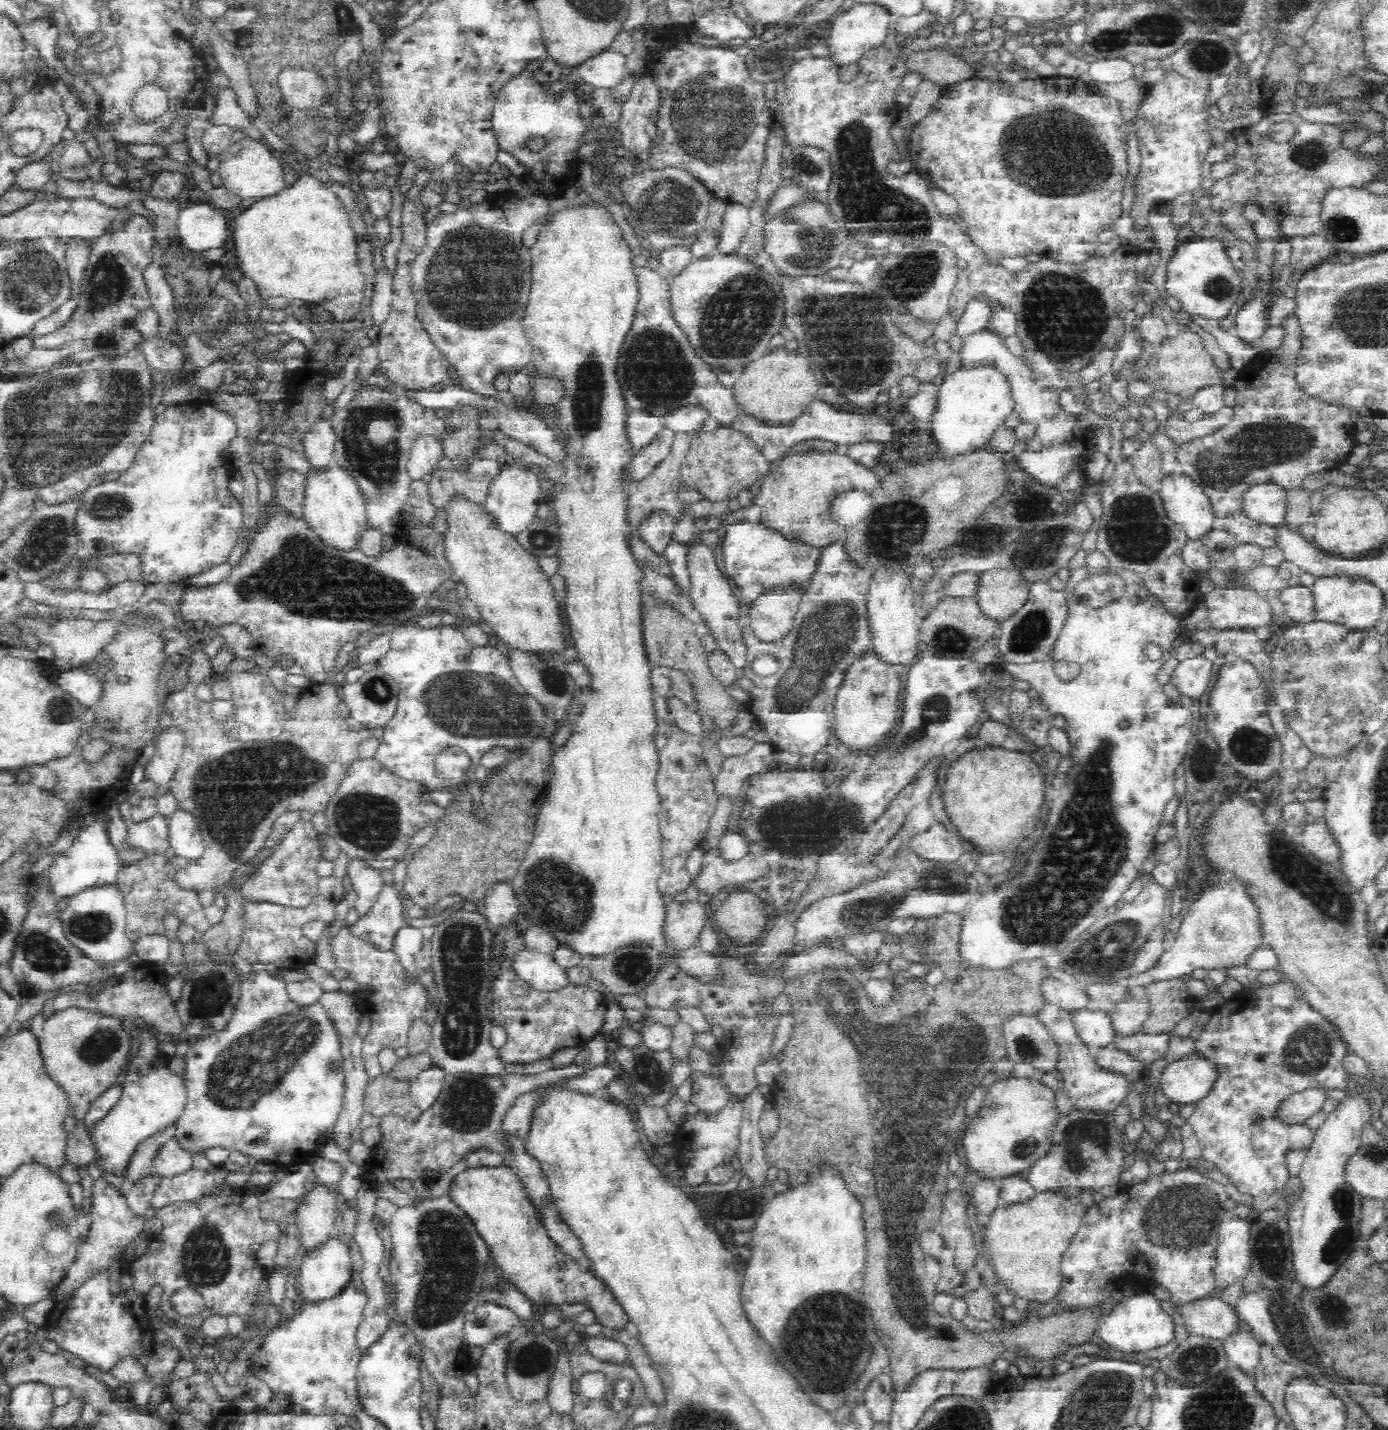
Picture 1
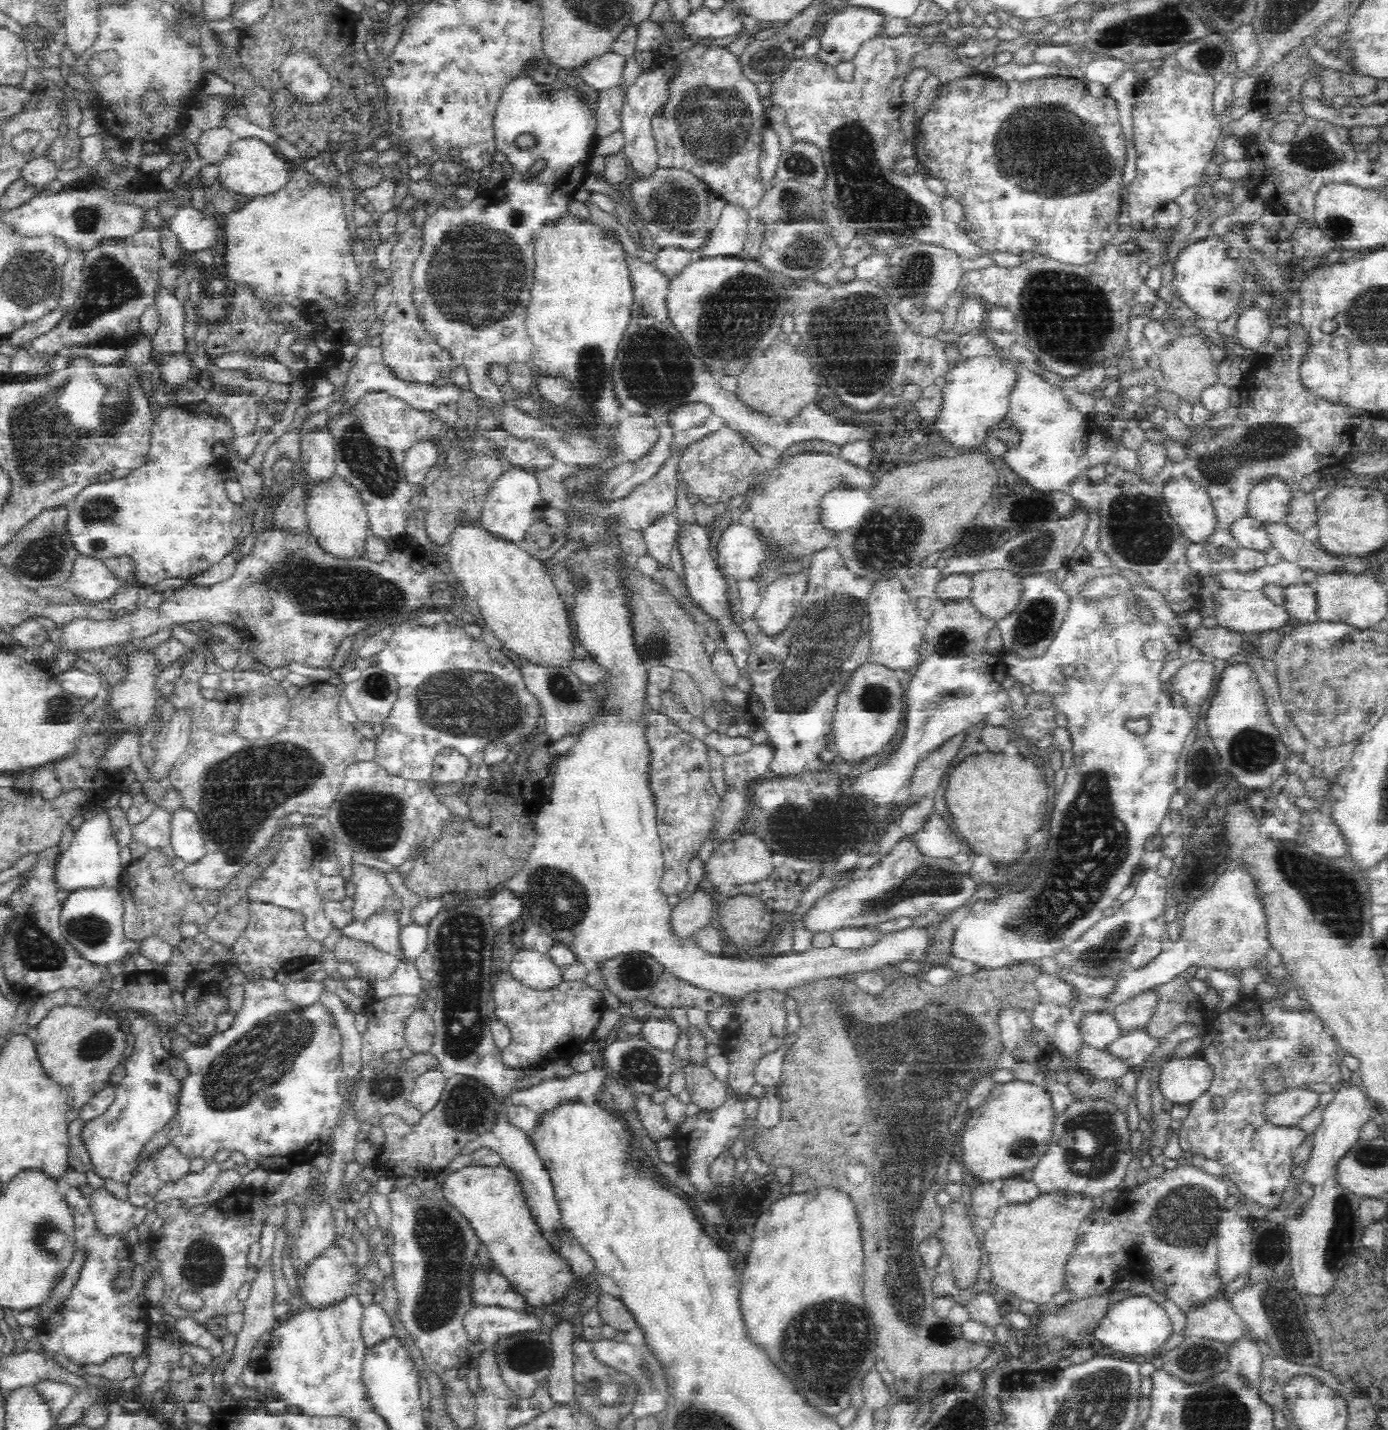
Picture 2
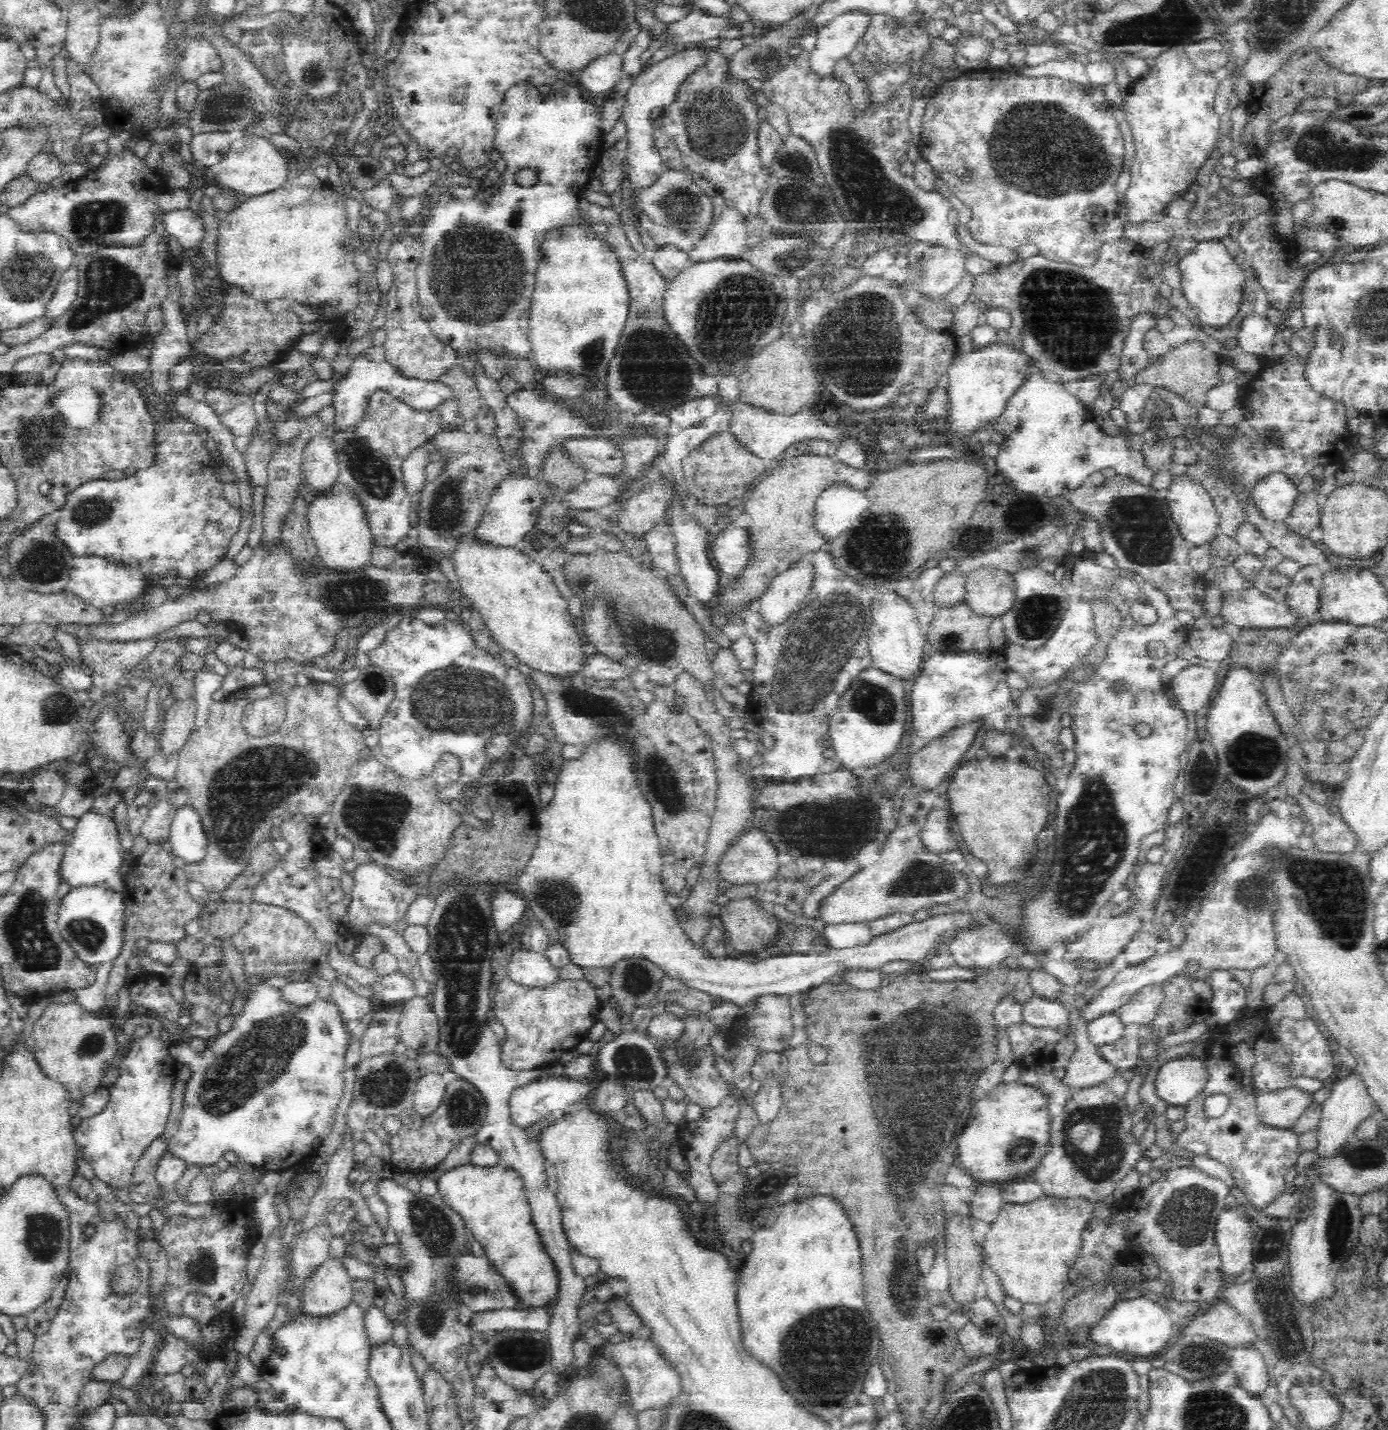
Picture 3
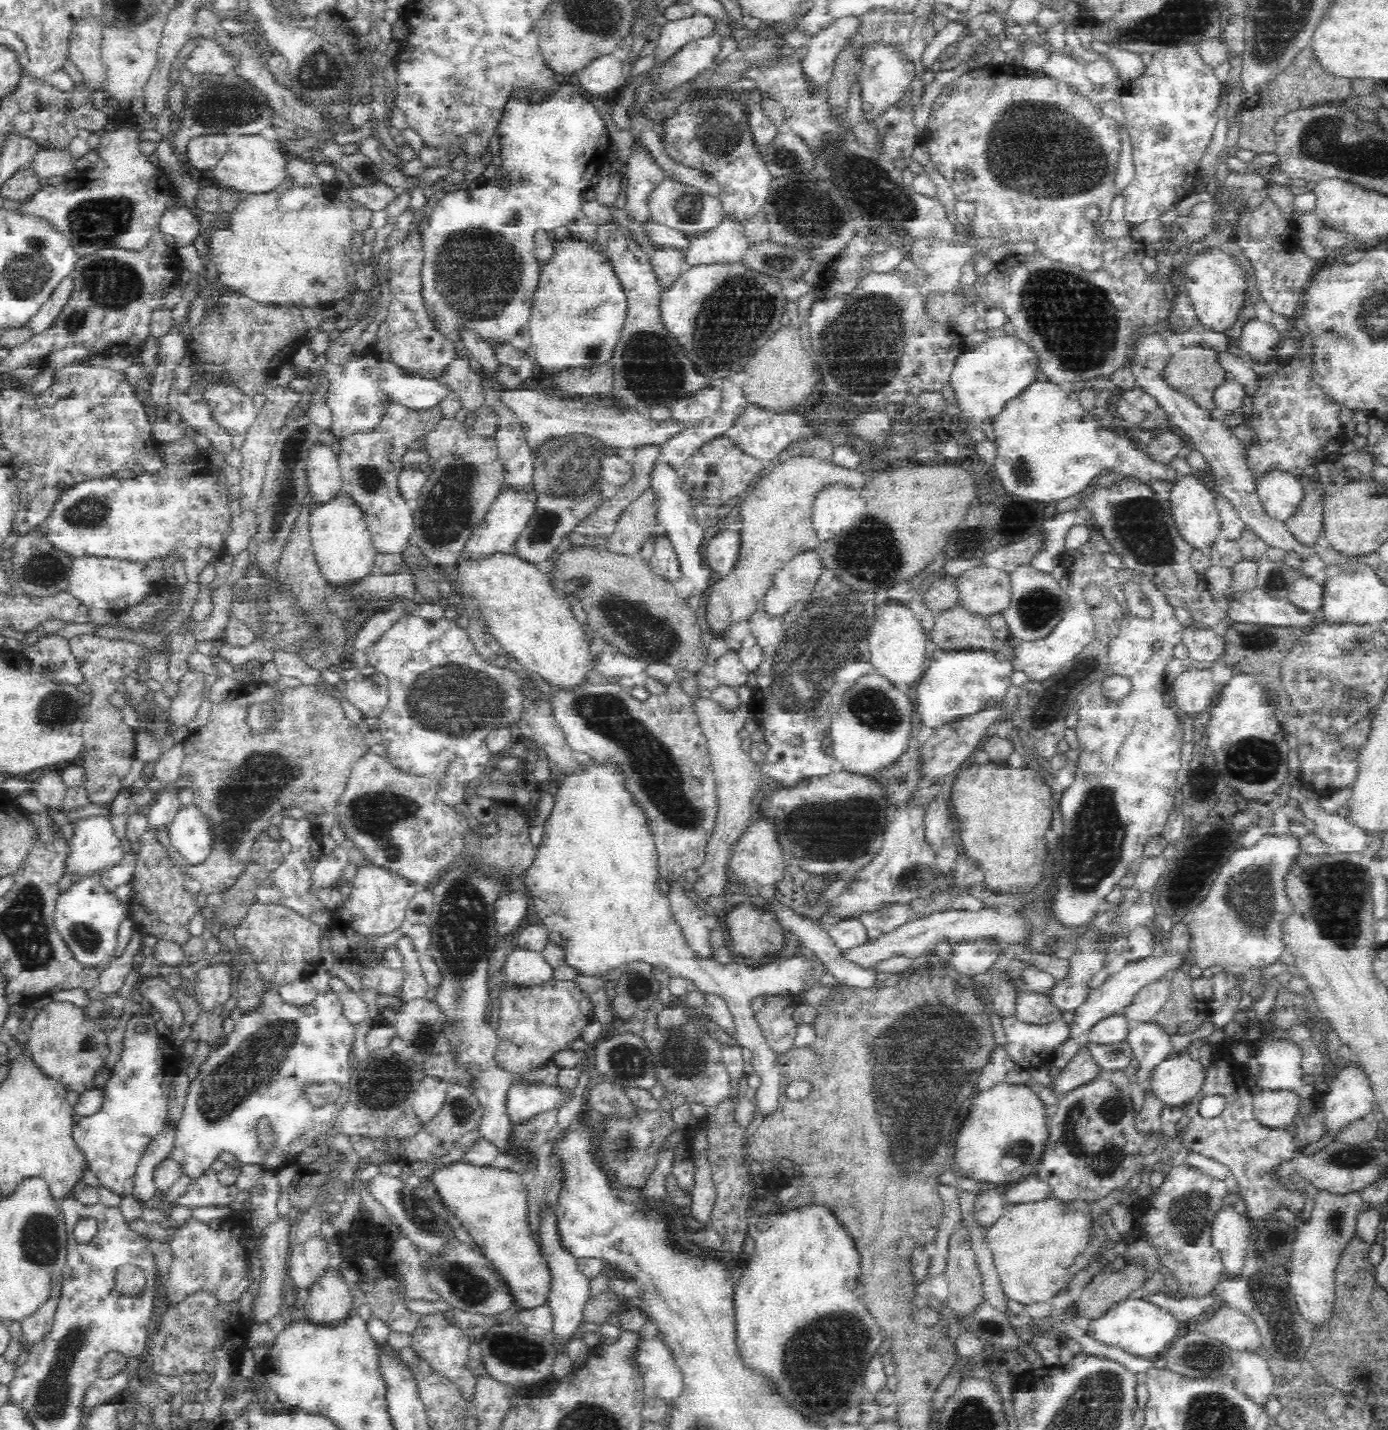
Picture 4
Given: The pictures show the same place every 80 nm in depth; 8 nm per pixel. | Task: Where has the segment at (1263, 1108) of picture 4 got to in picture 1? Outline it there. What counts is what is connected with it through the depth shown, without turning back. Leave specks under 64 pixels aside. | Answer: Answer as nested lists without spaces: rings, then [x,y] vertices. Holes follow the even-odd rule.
[[[1310,1088],[1282,1099],[1276,1108],[1276,1119],[1286,1125],[1304,1124],[1313,1115],[1321,1112],[1328,1099],[1325,1090]]]

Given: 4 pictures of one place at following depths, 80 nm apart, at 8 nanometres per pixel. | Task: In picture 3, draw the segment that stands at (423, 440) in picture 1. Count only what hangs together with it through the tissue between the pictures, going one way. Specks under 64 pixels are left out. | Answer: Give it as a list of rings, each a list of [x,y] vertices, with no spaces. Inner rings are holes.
[[[427,445],[412,450],[401,468],[404,490],[409,496],[419,496],[426,483],[426,466],[430,463],[430,450]]]

